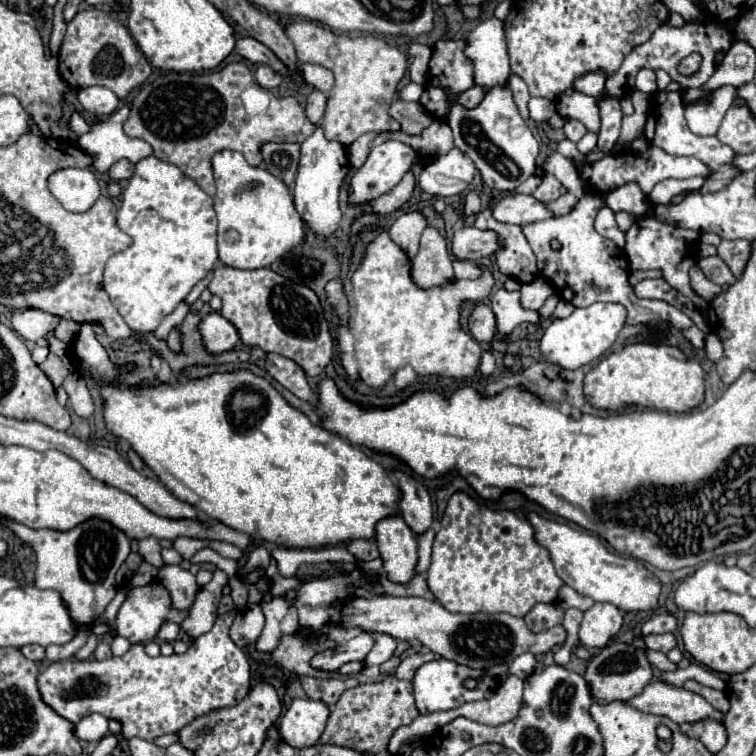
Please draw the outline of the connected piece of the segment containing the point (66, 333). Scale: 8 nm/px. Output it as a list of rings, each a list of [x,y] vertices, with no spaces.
[[[62,319],[60,325],[54,329],[54,335],[56,335],[58,339],[74,339],[74,335],[78,333],[78,329],[80,329],[80,325],[78,325],[76,321],[66,321],[66,319]]]

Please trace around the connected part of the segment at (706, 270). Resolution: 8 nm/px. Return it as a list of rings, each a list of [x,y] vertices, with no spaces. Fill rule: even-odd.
[[[714,255],[714,257],[700,257],[698,259],[698,267],[702,269],[702,273],[710,281],[714,281],[718,285],[732,285],[736,281],[736,277],[728,269],[728,265],[718,255]]]

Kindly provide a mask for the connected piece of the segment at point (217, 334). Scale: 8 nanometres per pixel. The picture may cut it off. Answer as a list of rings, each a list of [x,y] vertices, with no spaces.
[[[214,311],[202,319],[200,333],[202,333],[204,345],[210,353],[230,351],[240,341],[236,327],[226,317],[222,317],[218,311]]]

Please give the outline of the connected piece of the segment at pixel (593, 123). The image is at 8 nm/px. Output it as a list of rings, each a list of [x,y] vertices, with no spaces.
[[[564,91],[556,101],[556,109],[564,119],[576,119],[588,131],[598,133],[600,113],[596,109],[596,99],[592,99],[588,95],[580,95],[578,91],[572,91],[570,95],[568,95],[568,91]]]

